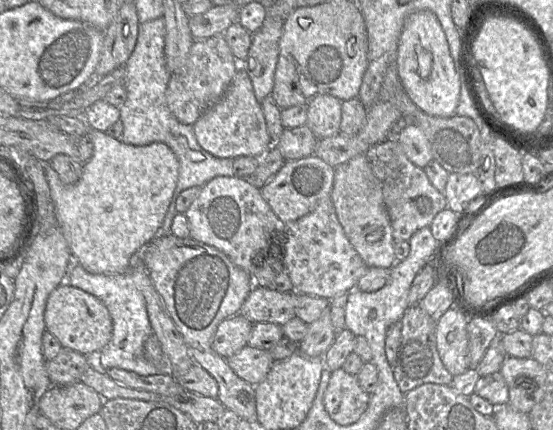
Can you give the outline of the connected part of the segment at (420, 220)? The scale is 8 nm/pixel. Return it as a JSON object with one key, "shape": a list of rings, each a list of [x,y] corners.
{"shape":[[[387,139],[366,152],[375,177],[382,186],[383,201],[390,219],[395,241],[409,241],[419,229],[430,226],[435,216],[447,208],[444,193],[438,191],[428,179],[424,168],[413,164],[396,139]]]}

